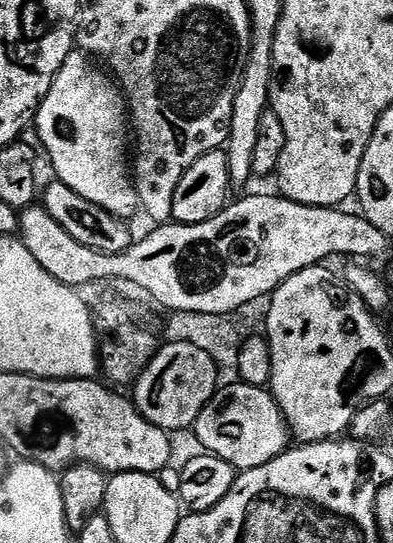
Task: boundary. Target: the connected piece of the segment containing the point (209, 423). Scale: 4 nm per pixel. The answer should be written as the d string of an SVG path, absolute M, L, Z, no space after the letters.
M240 380L234 383L234 386L222 385L205 405L197 418L195 433L204 453L227 460L227 464L240 472L259 468L284 454L291 435L279 404L266 387L252 386Z

